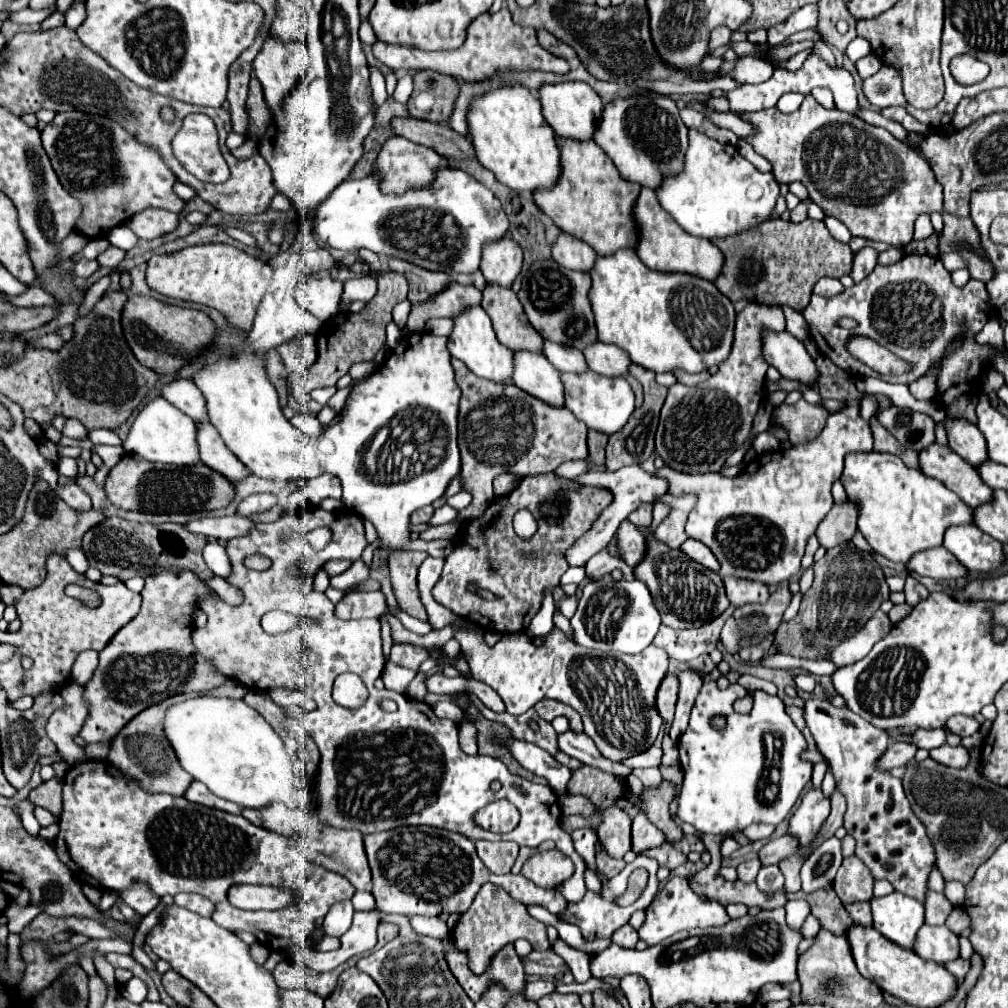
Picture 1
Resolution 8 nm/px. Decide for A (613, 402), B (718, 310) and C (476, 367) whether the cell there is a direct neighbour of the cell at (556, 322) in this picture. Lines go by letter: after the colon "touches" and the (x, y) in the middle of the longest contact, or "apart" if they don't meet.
A: apart
B: touches (591, 306)
C: apart

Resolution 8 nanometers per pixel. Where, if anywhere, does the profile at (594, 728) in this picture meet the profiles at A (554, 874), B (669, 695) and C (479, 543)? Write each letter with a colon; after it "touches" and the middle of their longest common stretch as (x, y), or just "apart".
A: apart
B: touches (656, 696)
C: touches (513, 633)

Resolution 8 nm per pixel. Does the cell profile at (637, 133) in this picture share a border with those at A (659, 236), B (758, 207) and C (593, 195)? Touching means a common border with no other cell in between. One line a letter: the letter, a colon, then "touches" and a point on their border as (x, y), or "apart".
A: touches (649, 188)
B: touches (684, 162)
C: touches (615, 165)

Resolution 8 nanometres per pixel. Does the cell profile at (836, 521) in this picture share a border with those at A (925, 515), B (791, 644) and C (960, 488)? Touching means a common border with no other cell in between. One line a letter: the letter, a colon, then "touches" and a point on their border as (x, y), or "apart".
A: touches (858, 509)
B: touches (838, 544)
C: apart

